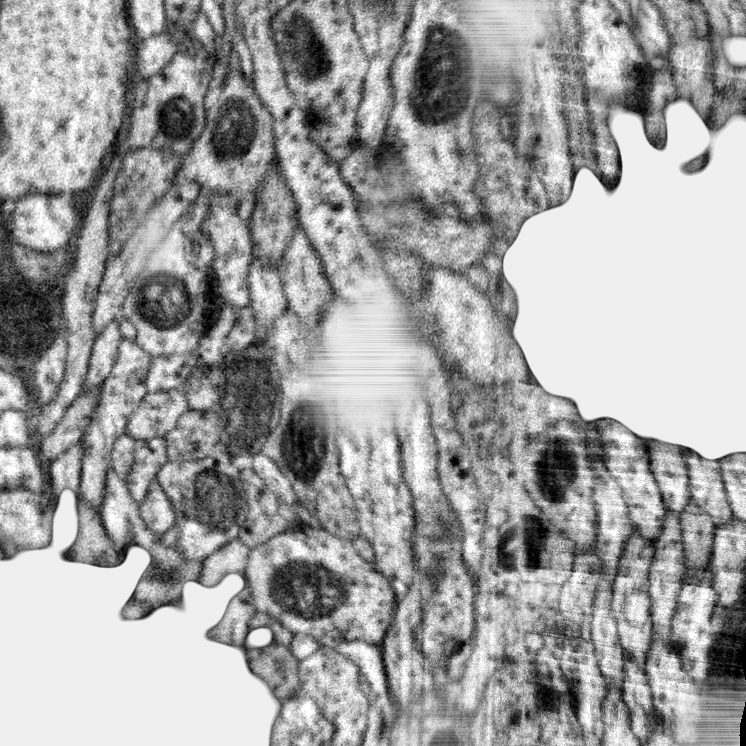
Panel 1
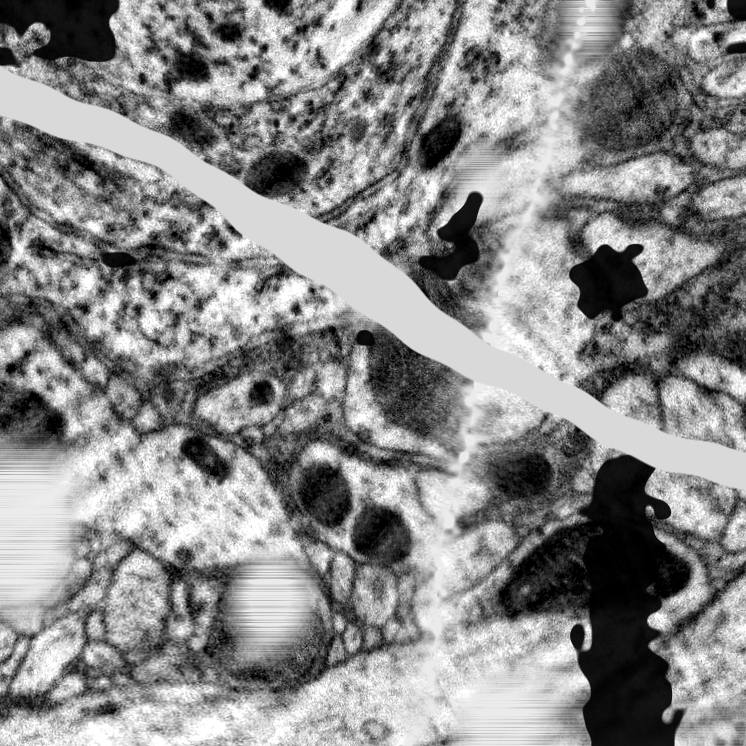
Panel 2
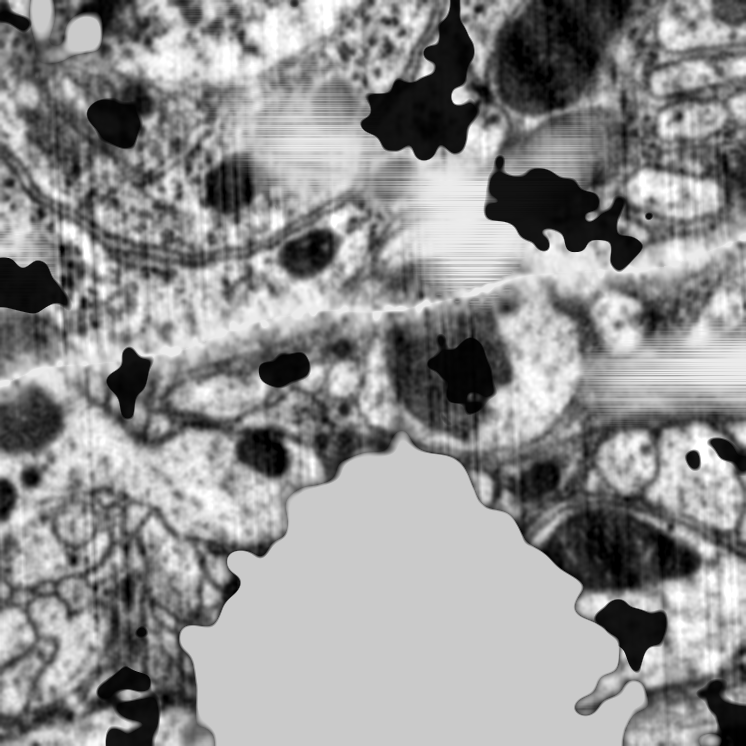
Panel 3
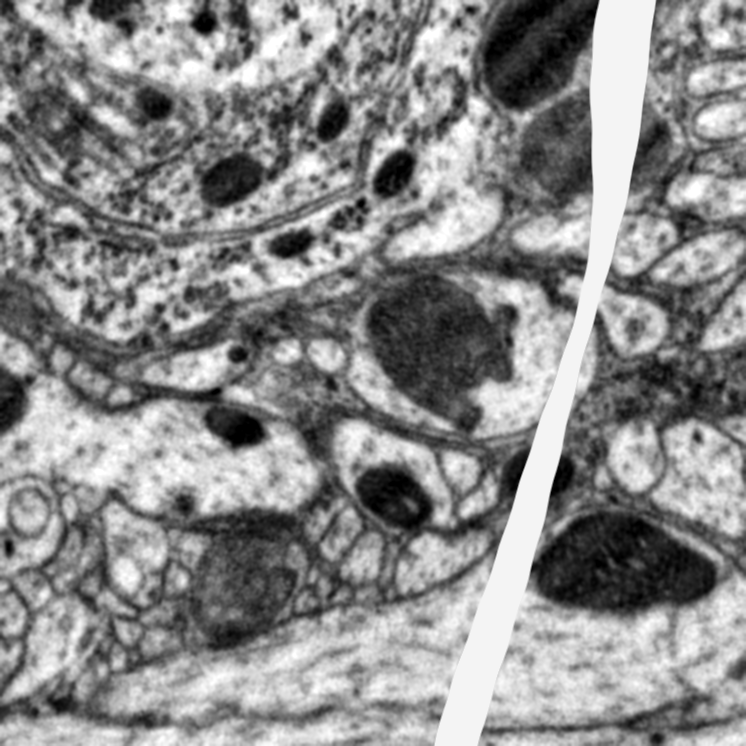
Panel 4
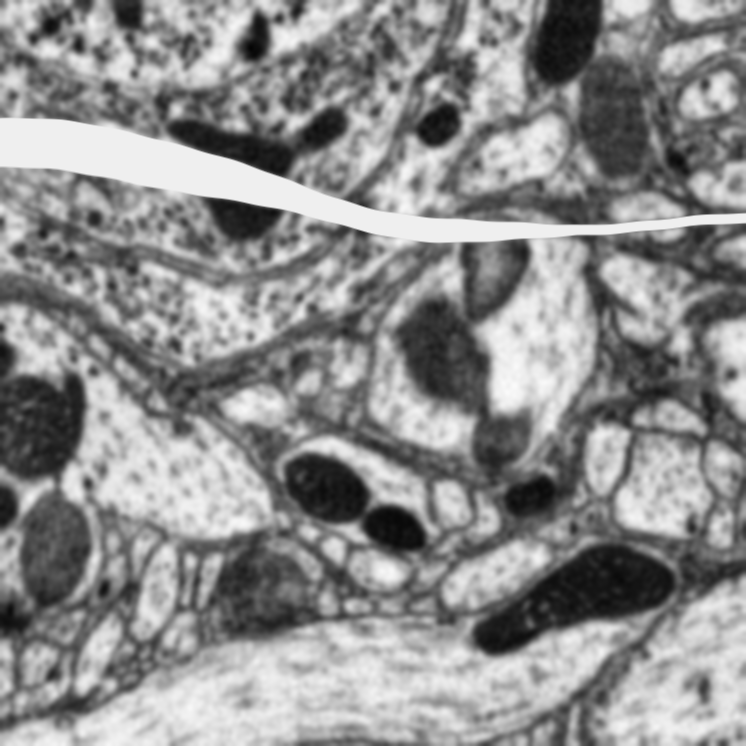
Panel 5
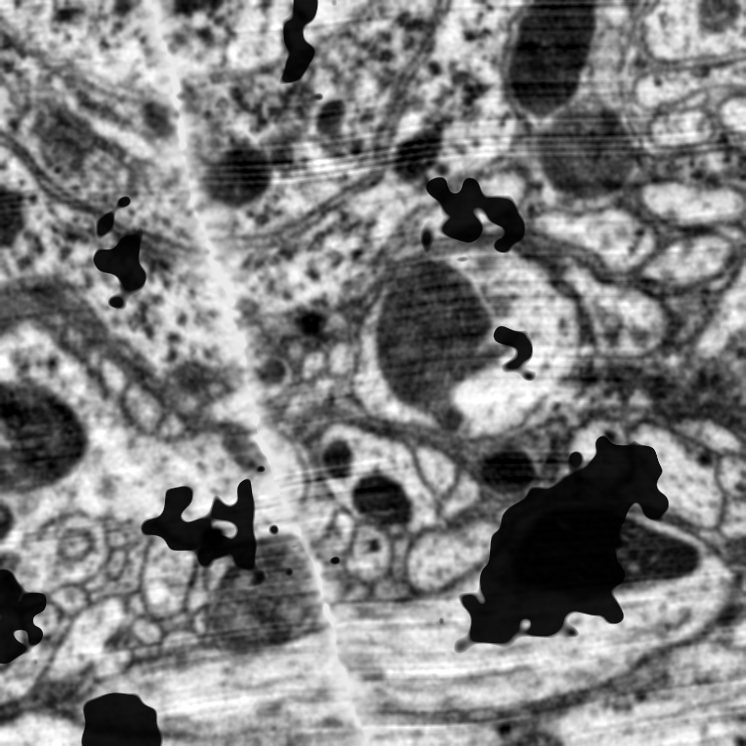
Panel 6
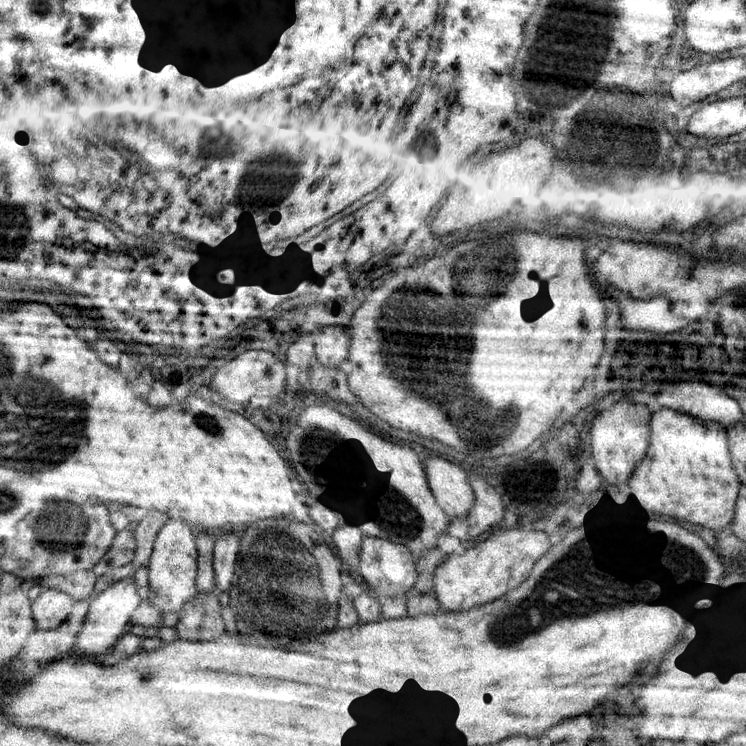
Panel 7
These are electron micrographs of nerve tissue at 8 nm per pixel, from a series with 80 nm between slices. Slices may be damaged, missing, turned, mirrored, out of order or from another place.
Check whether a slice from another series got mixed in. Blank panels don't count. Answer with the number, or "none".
1

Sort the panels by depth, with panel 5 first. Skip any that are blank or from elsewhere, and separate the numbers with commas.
5, 7, 2, 6, 4, 3

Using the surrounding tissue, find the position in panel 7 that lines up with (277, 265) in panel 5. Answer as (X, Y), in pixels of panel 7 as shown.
(283, 234)

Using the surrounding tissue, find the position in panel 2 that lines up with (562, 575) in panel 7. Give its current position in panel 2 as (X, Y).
(539, 568)

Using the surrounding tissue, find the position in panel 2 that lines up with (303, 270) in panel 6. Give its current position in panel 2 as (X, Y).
(305, 293)

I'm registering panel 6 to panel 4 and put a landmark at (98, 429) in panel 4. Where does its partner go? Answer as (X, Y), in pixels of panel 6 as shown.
(147, 469)

